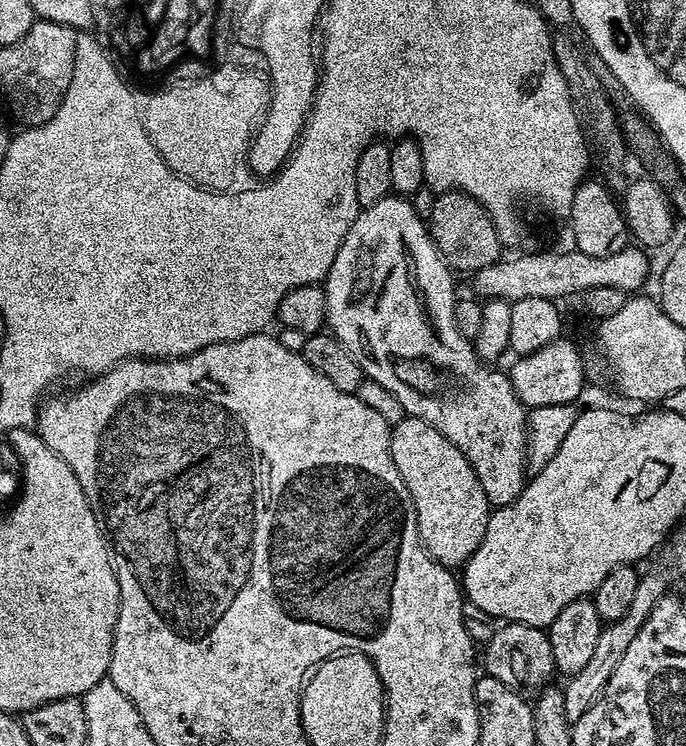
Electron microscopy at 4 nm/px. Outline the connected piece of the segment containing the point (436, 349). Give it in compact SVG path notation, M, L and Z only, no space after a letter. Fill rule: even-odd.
M390 194L378 202L374 202L370 207L357 211L354 222L342 238L342 246L338 246L338 254L334 254L334 262L330 266L328 275L322 281L324 297L326 298L326 314L328 315L326 324L331 335L350 350L350 354L358 362L358 366L364 371L365 377L378 386L386 386L398 402L402 402L402 410L409 416L418 418L422 422L430 422L434 430L441 432L447 440L454 442L458 450L472 463L472 468L476 472L476 477L480 479L482 490L486 494L489 505L499 506L502 504L512 504L520 497L520 491L524 489L526 483L526 461L528 458L528 418L524 403L514 394L514 386L509 382L507 375L503 371L495 372L495 367L482 366L482 361L476 355L473 341L465 338L456 325L456 284L452 281L454 277L453 269L440 256L440 251L436 248L436 243L432 240L432 234L428 230L426 221L415 213L411 199L395 194Z

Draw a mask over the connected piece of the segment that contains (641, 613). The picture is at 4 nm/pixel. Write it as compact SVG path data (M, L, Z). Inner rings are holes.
M645 575L634 590L634 602L630 602L630 610L626 610L622 619L605 623L601 627L598 643L594 646L594 654L588 659L586 666L578 670L578 674L567 677L565 684L568 685L563 685L564 714L569 722L582 718L582 714L586 714L590 706L594 706L596 699L603 694L606 682L610 682L610 674L614 674L614 666L618 666L622 654L626 654L626 649L630 646L630 641L634 639L634 634L642 630L642 622L650 618L650 610L654 610L656 603L665 595L665 589L660 589L659 578Z

